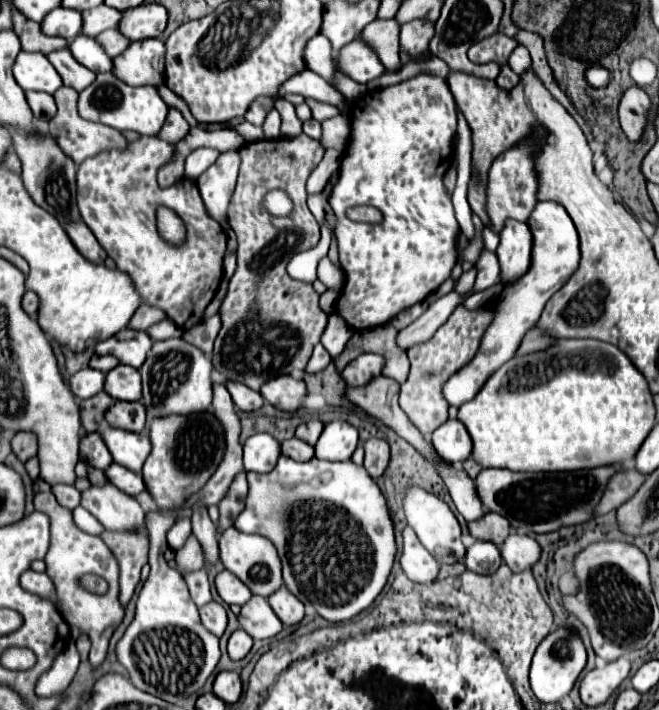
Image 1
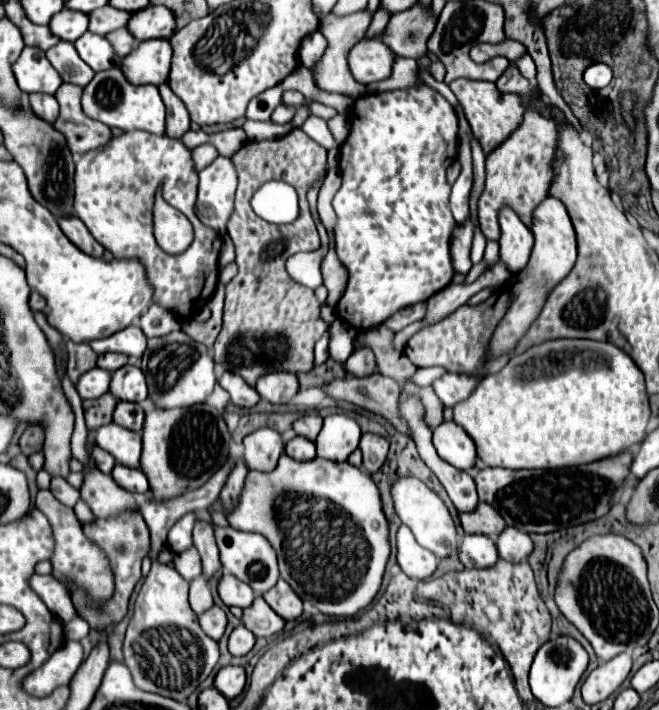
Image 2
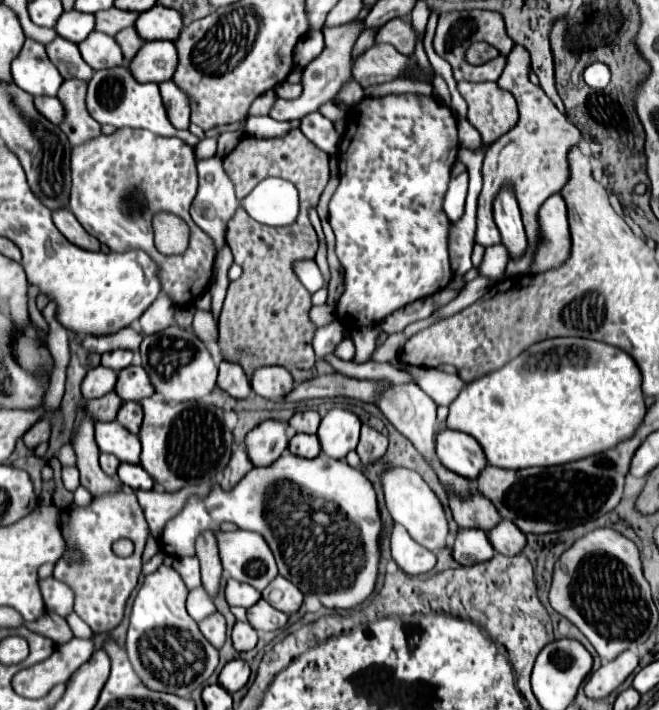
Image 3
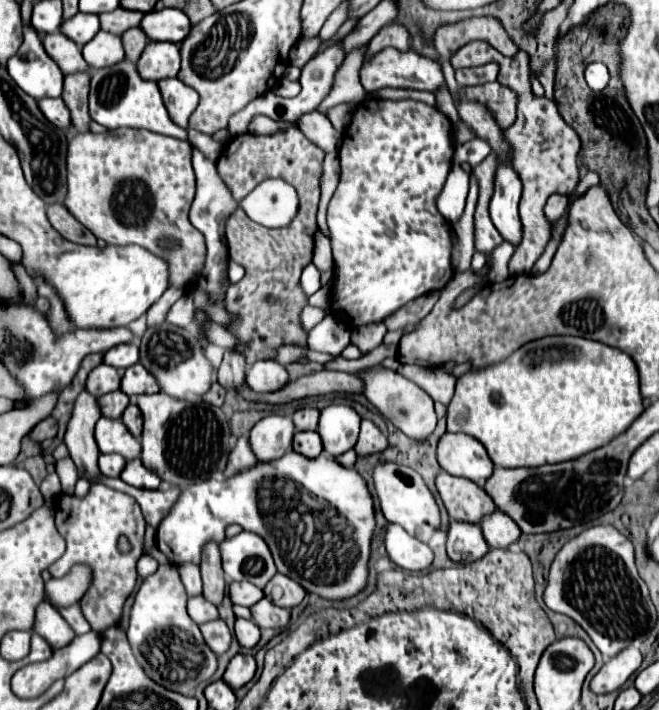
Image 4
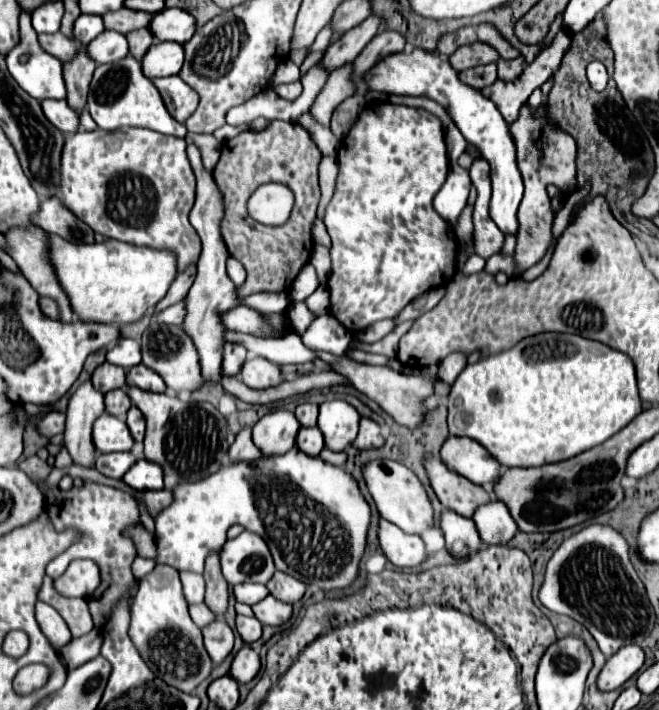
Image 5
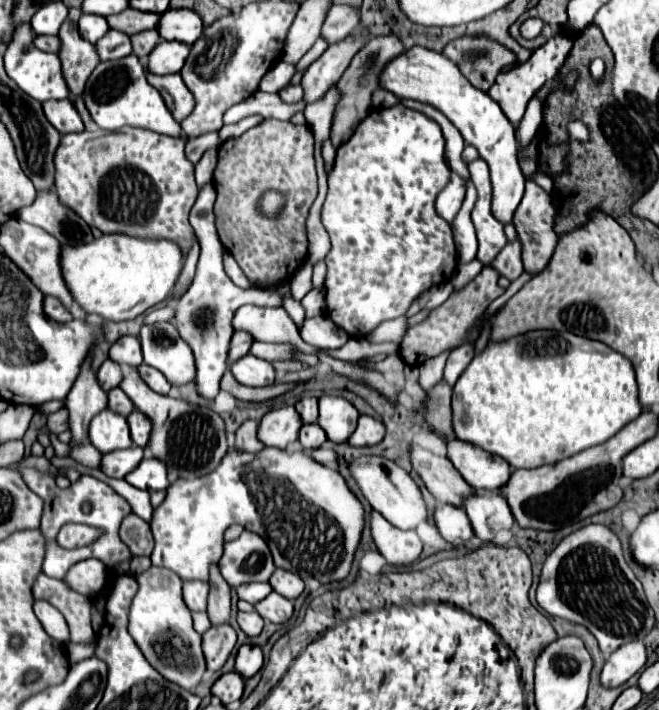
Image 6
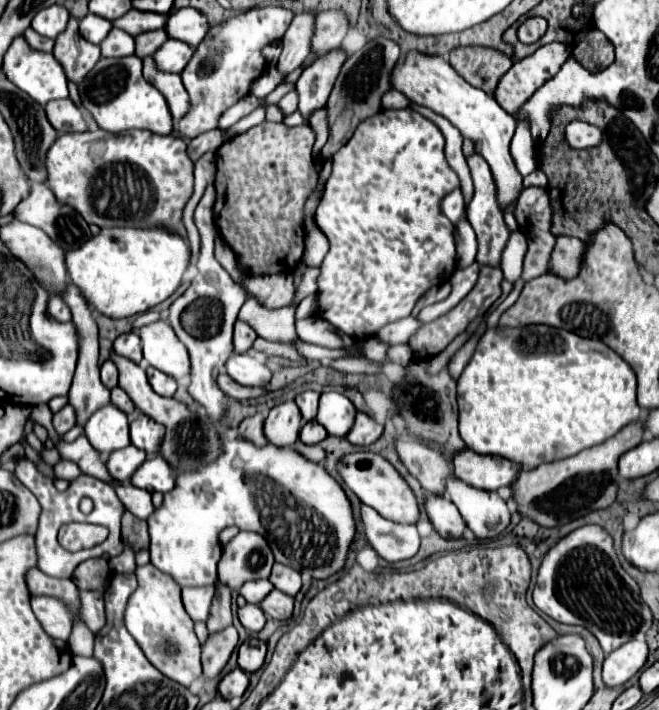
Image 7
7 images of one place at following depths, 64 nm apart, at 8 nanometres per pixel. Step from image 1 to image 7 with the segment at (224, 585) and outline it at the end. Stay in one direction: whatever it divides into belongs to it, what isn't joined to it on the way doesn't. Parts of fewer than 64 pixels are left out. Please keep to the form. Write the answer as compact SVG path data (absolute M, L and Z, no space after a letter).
M250 580L246 582L242 588L240 588L240 594L246 598L246 602L252 602L252 604L260 604L268 592L272 590L272 582L270 580Z

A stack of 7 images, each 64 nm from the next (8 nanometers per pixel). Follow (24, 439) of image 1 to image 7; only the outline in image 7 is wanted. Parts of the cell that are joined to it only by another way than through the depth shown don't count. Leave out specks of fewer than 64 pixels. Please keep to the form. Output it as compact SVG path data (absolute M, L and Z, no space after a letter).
M66 404L60 412L54 414L52 424L54 424L54 430L56 430L60 436L64 436L64 434L76 424L76 410L74 410L70 404Z

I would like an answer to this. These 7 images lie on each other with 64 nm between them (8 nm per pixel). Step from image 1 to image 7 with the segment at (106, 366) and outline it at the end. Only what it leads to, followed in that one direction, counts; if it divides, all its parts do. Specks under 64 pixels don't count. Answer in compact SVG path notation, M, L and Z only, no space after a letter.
M130 332L130 334L122 334L116 338L116 352L134 360L136 364L142 362L142 350L140 350L140 338L136 332Z

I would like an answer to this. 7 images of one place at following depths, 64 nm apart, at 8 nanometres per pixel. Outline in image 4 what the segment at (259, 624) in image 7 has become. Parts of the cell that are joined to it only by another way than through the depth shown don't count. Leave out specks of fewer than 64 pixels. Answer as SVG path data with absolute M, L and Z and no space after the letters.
M236 618L236 638L240 642L240 646L244 648L254 648L260 640L260 628L256 626L254 620L244 620L244 618Z

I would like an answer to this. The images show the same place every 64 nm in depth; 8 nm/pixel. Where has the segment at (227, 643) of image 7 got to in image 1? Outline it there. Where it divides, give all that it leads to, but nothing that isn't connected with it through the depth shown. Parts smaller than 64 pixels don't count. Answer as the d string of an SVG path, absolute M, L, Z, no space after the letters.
M210 602L200 608L200 620L208 632L214 636L222 636L226 630L226 610L218 602Z

